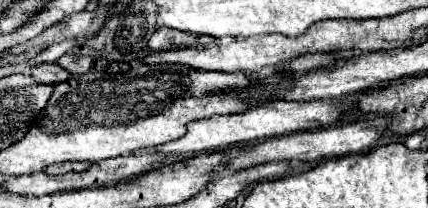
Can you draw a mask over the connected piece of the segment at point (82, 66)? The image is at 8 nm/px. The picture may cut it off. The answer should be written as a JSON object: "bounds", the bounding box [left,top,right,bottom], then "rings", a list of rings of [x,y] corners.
{"bounds":[57,55,93,75],"rings":[[[63,55],[63,57],[57,59],[57,63],[63,69],[67,69],[69,73],[73,73],[73,75],[83,75],[83,73],[87,73],[91,69],[93,59],[91,57],[83,57],[83,55]]]}

